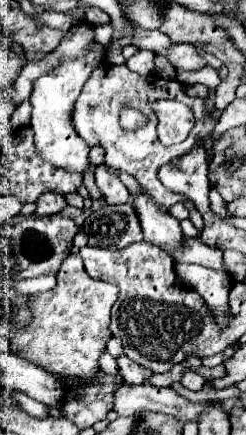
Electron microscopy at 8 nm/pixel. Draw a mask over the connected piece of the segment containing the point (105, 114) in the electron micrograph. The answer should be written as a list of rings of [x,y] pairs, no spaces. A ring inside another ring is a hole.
[[[113,65],[113,67],[95,69],[93,75],[87,79],[87,83],[77,99],[75,111],[73,111],[73,125],[75,125],[77,133],[87,141],[89,147],[101,145],[107,151],[109,167],[115,167],[119,171],[133,175],[139,181],[139,185],[143,187],[143,191],[155,199],[155,203],[159,203],[161,207],[171,207],[175,203],[185,203],[187,197],[175,195],[173,191],[165,189],[161,185],[161,181],[157,179],[157,171],[163,163],[169,163],[169,159],[181,157],[181,155],[189,153],[193,147],[203,145],[205,137],[213,139],[213,129],[221,117],[221,111],[213,107],[213,111],[205,115],[205,109],[207,109],[205,101],[199,97],[187,97],[183,83],[179,83],[177,79],[163,79],[159,75],[139,75],[139,73],[131,71],[127,65]],[[137,97],[167,97],[167,99],[181,101],[189,107],[195,107],[195,119],[197,119],[195,131],[189,135],[187,141],[183,141],[179,145],[165,147],[157,139],[157,131],[153,129],[153,115],[149,111],[147,111],[147,123],[143,127],[139,127],[137,131],[125,131],[119,123],[121,105],[131,105],[133,109],[137,109]]]

